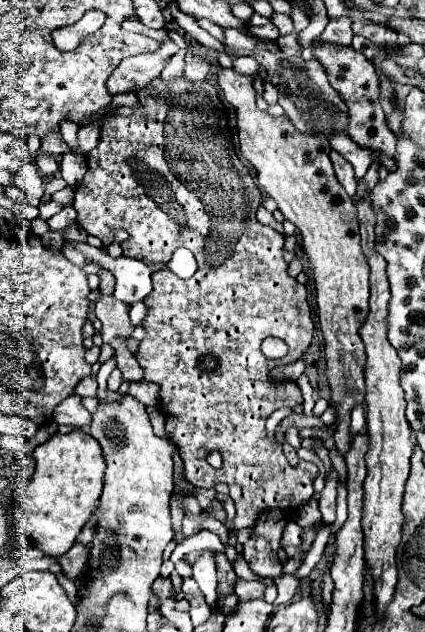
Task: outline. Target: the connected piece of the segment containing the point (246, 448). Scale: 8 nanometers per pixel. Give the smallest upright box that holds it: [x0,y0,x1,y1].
[74,77,318,529]

